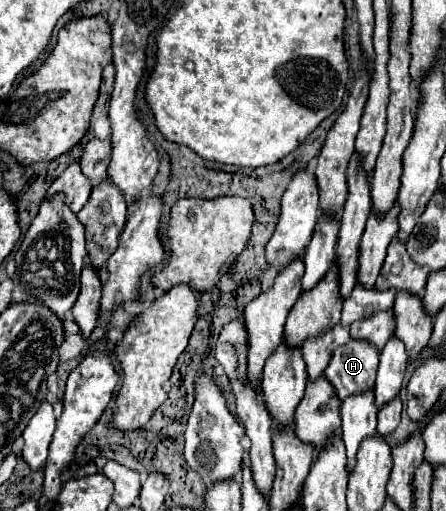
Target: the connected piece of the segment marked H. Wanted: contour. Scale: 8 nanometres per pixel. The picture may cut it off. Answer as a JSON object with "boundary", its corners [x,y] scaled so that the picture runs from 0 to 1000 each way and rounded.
{"boundary":[[[783,665],[742,693],[729,740],[751,755],[760,783],[841,751],[841,724],[850,716],[850,685],[818,665]]]}

